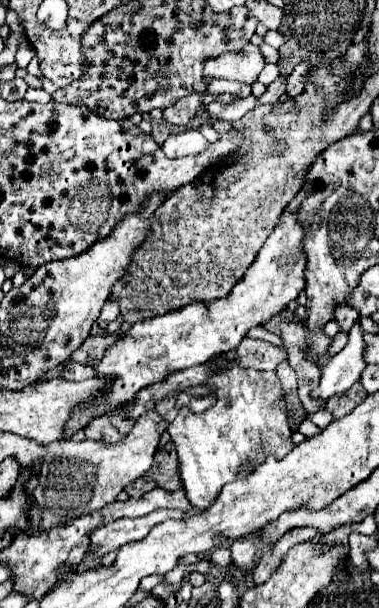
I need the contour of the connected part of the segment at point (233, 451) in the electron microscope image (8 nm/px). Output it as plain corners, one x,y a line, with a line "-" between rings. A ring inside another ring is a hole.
229,365
215,371
203,385
187,389
187,393
195,397
215,393
217,397
217,403
203,413
193,413
183,407
167,425
179,455
181,481
187,491
187,499
197,509
207,509
225,483
243,479
251,469
255,469
255,465
259,465
259,461
263,461
263,457
281,457
295,447
291,441
293,431
285,415
287,403
283,399
283,387
275,371
-
241,467
243,473
239,473

